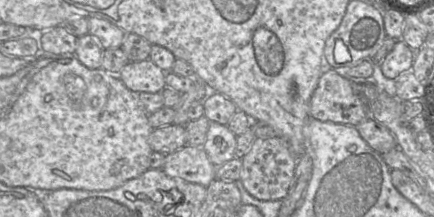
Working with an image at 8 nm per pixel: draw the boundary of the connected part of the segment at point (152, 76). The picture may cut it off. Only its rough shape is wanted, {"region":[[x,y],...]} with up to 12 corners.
{"region":[[151,59],[117,74],[133,92],[161,92],[165,74]]}

